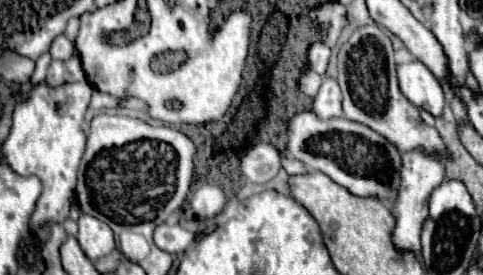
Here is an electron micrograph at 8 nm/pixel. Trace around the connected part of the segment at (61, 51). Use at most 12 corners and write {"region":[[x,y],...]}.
{"region":[[66,35],[52,41],[52,59],[72,57],[72,43]]}

